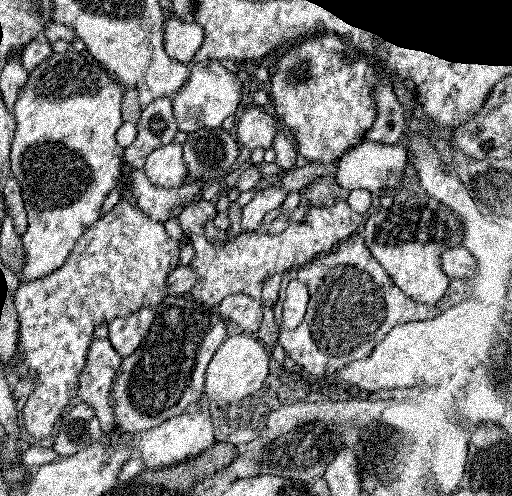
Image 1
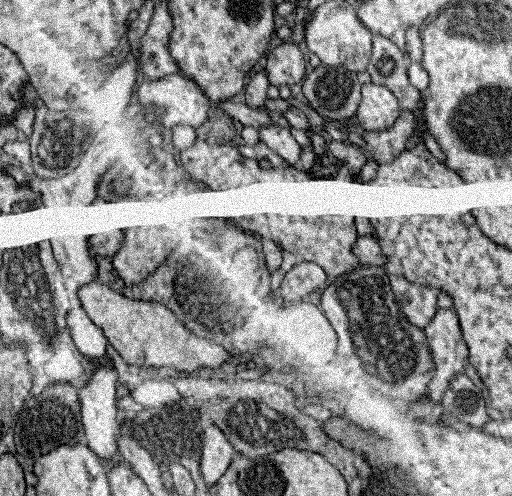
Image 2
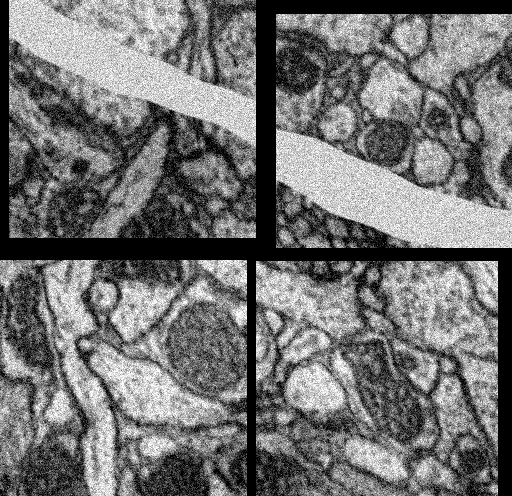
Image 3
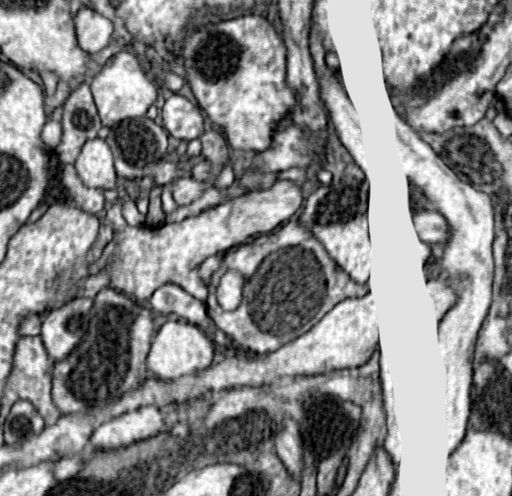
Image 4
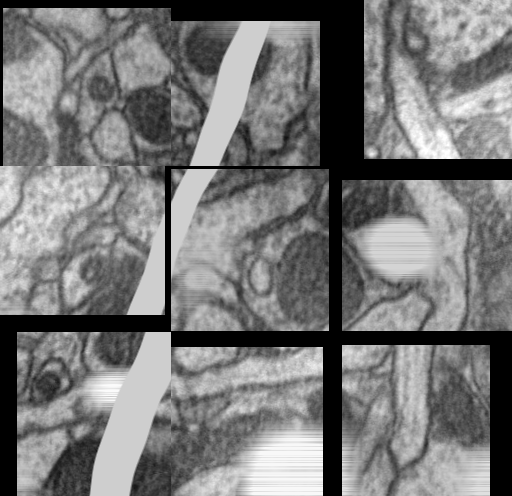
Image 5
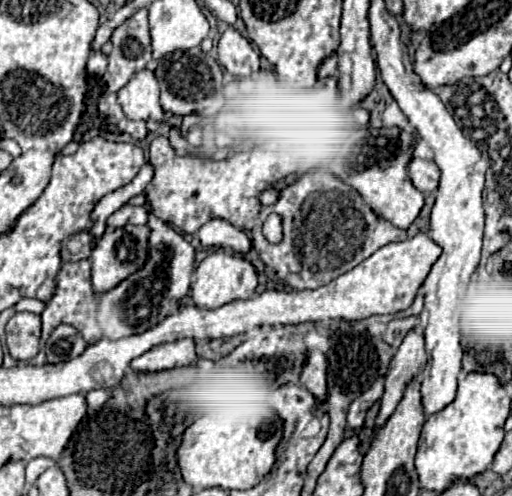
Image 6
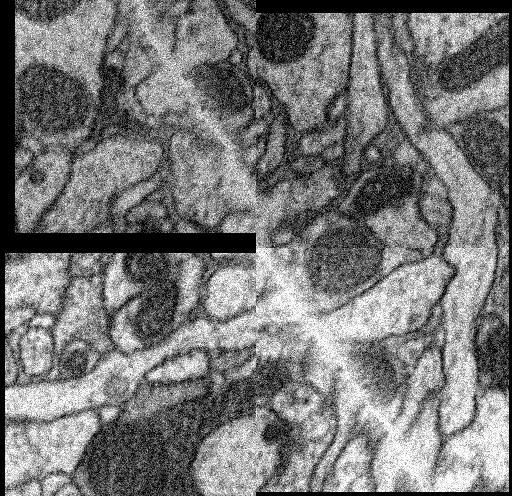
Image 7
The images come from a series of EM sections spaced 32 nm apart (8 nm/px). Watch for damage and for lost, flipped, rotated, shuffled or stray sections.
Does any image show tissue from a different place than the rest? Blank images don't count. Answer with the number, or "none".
none

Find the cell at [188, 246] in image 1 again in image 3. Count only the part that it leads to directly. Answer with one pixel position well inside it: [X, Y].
[368, 295]

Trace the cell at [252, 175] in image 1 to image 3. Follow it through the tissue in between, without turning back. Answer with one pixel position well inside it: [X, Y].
[337, 228]

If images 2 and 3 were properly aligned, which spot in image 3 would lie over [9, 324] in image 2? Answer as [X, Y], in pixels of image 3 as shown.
[8, 373]

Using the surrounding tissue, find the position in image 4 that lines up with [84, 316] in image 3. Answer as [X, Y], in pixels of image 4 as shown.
[459, 249]

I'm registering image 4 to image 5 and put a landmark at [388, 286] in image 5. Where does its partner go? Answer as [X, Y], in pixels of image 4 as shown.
[353, 285]

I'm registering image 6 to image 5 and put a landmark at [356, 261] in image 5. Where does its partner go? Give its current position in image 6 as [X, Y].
[363, 204]

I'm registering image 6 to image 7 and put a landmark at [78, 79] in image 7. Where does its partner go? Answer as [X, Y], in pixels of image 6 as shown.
[59, 82]

